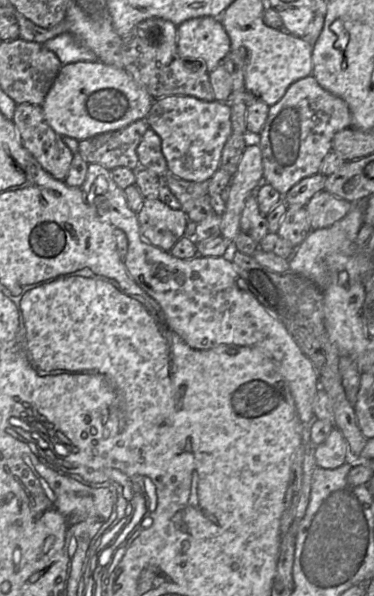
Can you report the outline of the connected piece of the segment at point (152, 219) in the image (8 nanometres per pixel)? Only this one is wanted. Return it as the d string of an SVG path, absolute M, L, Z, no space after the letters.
M145 198L137 217L142 237L164 251L185 236L189 221L183 210L174 210L158 198Z

